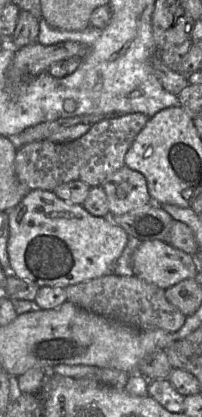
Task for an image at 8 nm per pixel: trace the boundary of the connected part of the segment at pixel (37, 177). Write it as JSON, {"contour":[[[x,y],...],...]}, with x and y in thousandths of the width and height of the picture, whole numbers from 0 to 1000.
{"contour":[[[683,269],[550,278],[455,300],[431,319],[376,336],[327,343],[208,336],[119,348],[79,362],[84,427],[149,456],[267,458],[287,446],[351,434],[500,448],[545,420],[619,396],[624,365],[738,283]]]}

